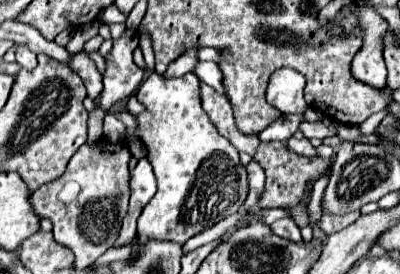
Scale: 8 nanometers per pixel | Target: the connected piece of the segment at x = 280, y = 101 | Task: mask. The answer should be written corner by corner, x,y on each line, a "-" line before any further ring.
281,68
273,74
269,104
283,114
303,114
307,108
303,100
303,76
291,68

